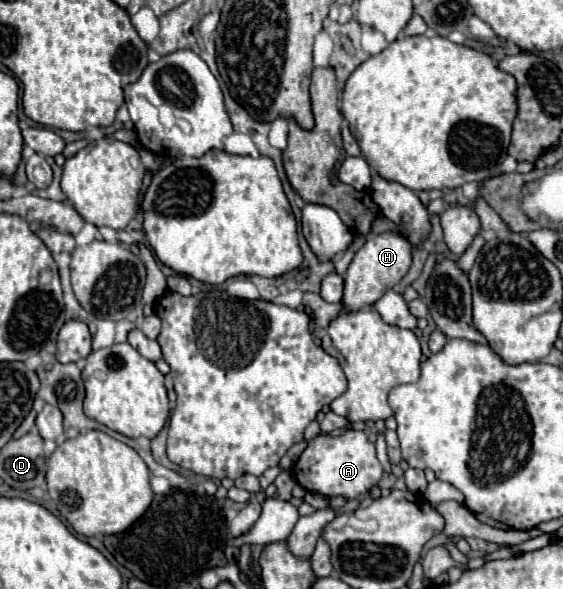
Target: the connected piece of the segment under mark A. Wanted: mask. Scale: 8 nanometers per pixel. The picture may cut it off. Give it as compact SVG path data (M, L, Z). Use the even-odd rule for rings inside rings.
M348 430L342 436L330 436L330 434L318 434L312 438L306 446L306 450L300 454L300 458L294 462L294 476L296 482L308 490L316 492L326 498L346 498L356 500L362 494L368 494L374 484L382 478L382 466L376 458L374 444L368 442L366 432Z

